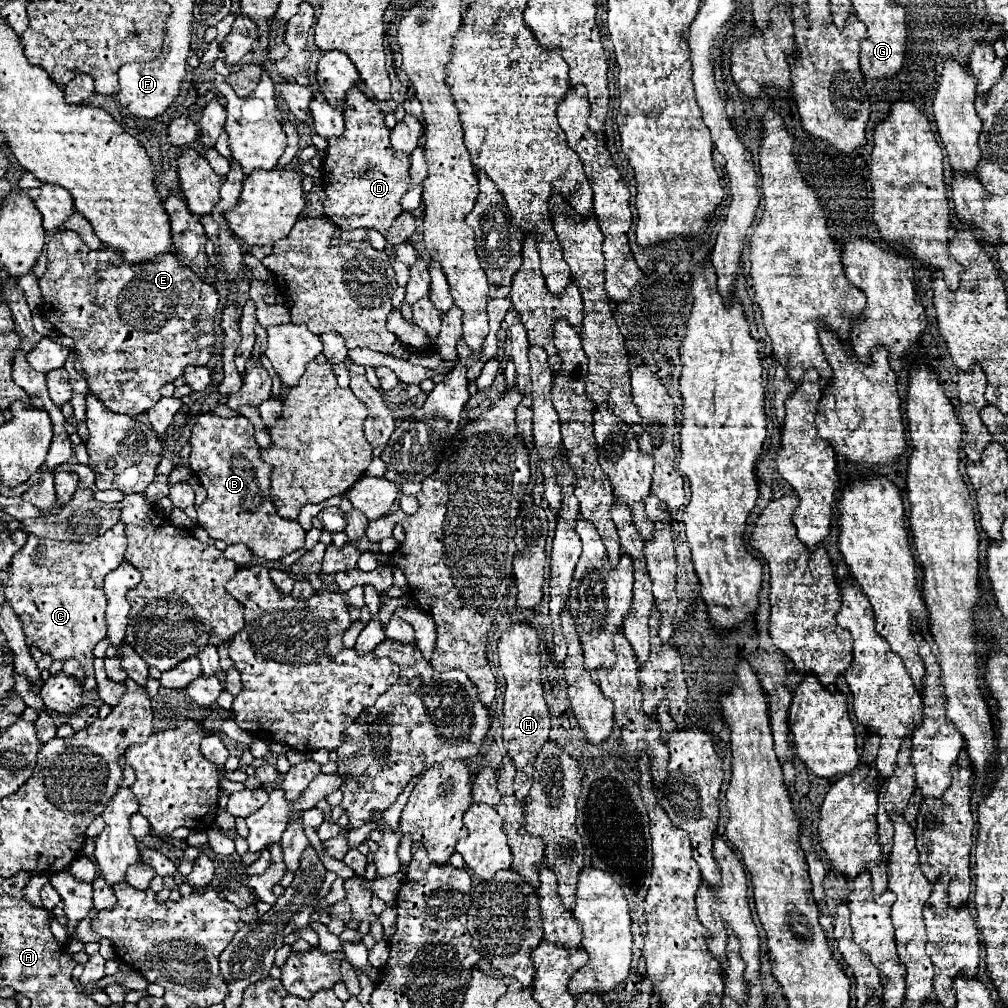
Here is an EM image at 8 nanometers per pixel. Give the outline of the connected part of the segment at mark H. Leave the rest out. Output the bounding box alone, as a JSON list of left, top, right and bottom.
[497,623,549,779]

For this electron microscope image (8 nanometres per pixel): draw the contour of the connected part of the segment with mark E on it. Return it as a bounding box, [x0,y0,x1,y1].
[39,231,219,417]

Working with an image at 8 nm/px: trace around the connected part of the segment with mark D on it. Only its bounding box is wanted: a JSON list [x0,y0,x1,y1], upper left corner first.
[321,87,409,233]

